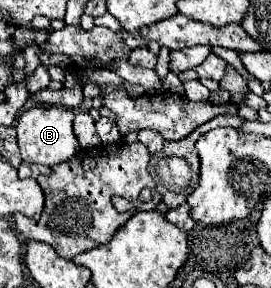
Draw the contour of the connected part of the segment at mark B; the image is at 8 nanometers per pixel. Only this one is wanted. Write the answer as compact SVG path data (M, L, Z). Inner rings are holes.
M34 105L28 111L24 111L16 125L22 159L28 163L40 163L48 167L72 159L80 149L72 129L72 121L74 121L74 111L62 105Z

